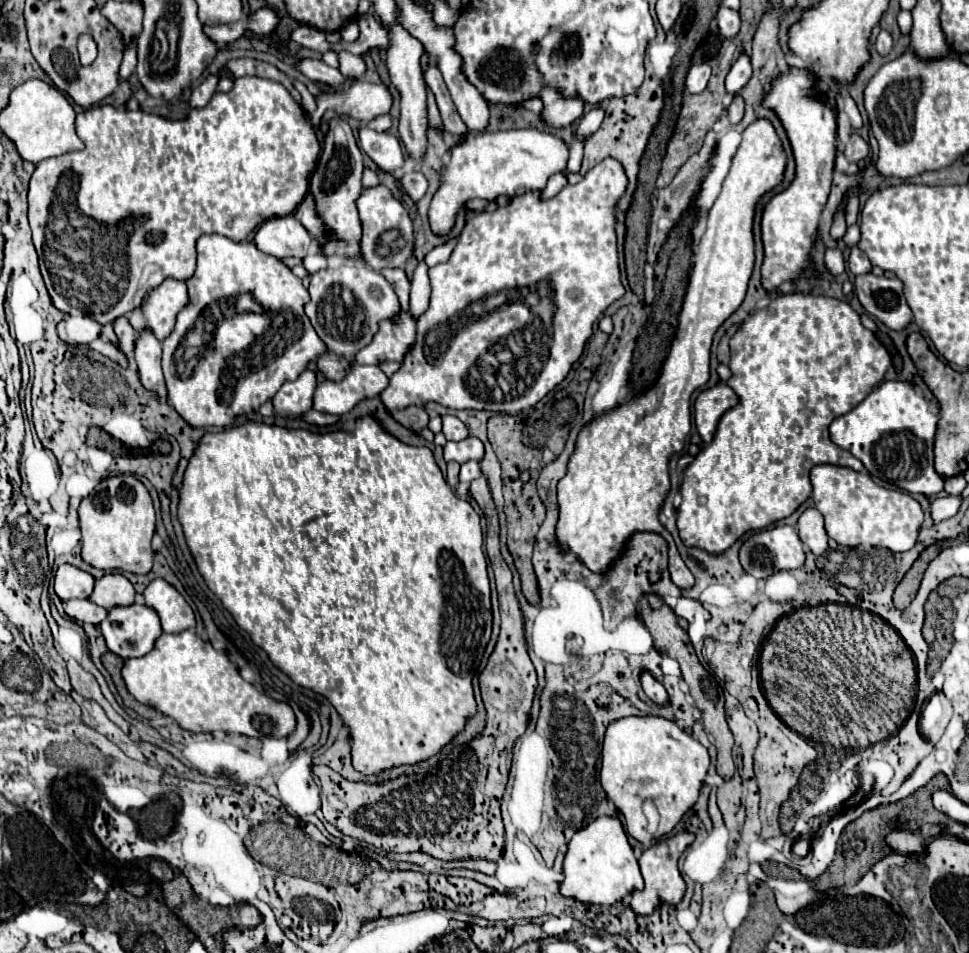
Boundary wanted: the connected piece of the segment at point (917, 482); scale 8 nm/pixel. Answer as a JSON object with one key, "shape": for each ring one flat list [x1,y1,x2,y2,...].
{"shape":[[886,380,878,384,854,410,830,424,830,438,840,448,852,452,872,476,910,494,932,496,944,490,944,480,934,470,938,420,938,414,930,410,928,400,918,394,910,380]]}

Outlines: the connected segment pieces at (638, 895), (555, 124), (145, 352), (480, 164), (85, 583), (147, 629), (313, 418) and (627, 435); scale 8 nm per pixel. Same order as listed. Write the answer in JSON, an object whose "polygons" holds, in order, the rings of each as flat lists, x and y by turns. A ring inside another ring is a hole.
{"polygons":[[[680,832,672,838,666,838,662,842,656,842,654,846,650,846,648,850,642,852,640,856,640,872,644,878,644,890,632,892,630,906,636,914,640,916,650,916,660,904,678,904,684,898,686,892,686,882,678,870,678,860,682,856,682,852,694,842,694,834,688,832]],[[544,88,540,92,540,100,544,102,540,120,554,130,570,126,574,120,580,120,584,114,584,102,578,98,562,98,556,90]],[[144,332,136,340,136,364,138,364,138,374,142,386,152,392,154,396,160,396,162,390,162,368,160,368,160,358,162,358,162,344,150,334]],[[508,130,508,132,480,132,470,134,462,142,454,144,448,150,446,164,440,174,440,188,436,190,430,210,428,222,436,236,446,236,454,224,460,210,464,210,466,202,474,198,484,198,488,202,498,196,522,196,530,190,538,190,546,186,548,176,566,168,568,146,554,134,538,132,538,130]],[[62,564,56,570,54,590,62,602,72,600,72,598,84,600,92,594,92,588,94,588,94,578,80,568,70,566,70,564]],[[142,602,112,608,108,618,100,624,100,630,108,650,122,660,148,654,162,634,158,614]],[[310,410,304,414,304,420,308,424,314,424,318,428,326,428,326,426,332,426,336,424,340,418,338,416,332,416,332,414,322,414,322,412,316,412,316,410]],[[768,118,754,120,742,134,742,144,738,146,730,172,724,180,722,192,718,194,714,206,708,214,708,228,704,236,700,238,700,244,694,250,694,266,688,282,688,290,684,296,684,304,680,310,680,322,676,328,676,336,672,340,672,346,668,350,666,362,662,366,660,378,656,380,654,388,632,398,630,402,622,404,620,408,602,414,594,422,582,428,576,450,570,458,568,472,558,484,558,524,556,524,556,542,564,552,572,552,586,568,590,568,596,574,608,574,614,560,618,560,628,546,628,540,636,532,656,532,664,536,668,542,668,556,670,556,670,580,678,588,692,588,694,576,682,562,676,544,670,536,670,532,660,524,658,514,660,508,670,492,670,476,668,476,668,462,672,454,680,452,684,448,684,440,690,432,690,396,694,390,702,388,708,382,708,360,710,360,710,344,720,328,720,324,742,304,748,280,754,266,754,212,760,202,760,198,774,190,778,184,784,182,784,170,786,170,786,152,782,146,780,136,776,134,772,122]]]}

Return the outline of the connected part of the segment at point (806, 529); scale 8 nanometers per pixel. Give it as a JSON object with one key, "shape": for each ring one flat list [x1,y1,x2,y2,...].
{"shape":[[808,508,798,520,800,540,816,554,824,554,828,548,828,534,824,530,824,518,816,508]]}

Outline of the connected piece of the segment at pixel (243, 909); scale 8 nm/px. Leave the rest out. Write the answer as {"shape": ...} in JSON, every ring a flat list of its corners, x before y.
{"shape":[[242,904,240,906,240,922,244,924,244,926,256,926,258,922,260,922,262,918,260,918,260,912,252,906,252,904]]}

